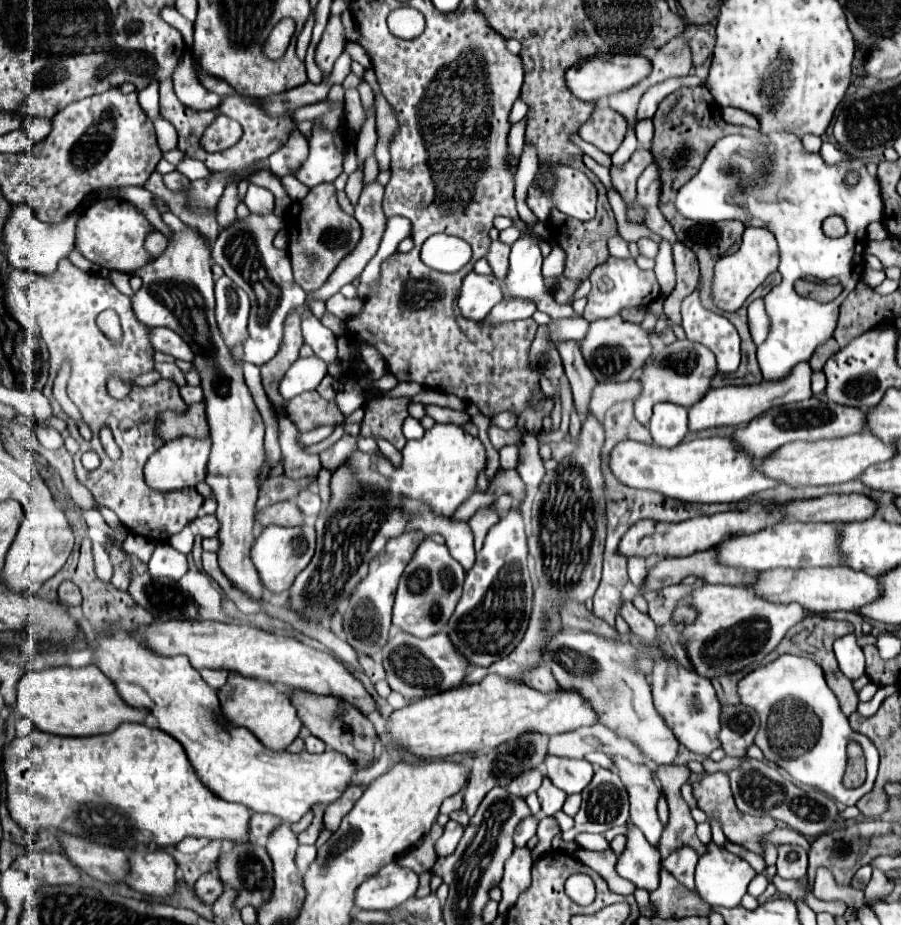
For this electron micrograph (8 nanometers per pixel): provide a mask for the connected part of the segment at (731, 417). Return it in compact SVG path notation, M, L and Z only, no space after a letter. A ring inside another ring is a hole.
M801 362L793 366L793 370L781 378L781 380L761 380L759 384L747 384L747 386L723 386L723 388L711 388L703 400L699 400L695 406L689 408L689 430L705 430L715 426L745 426L761 412L783 406L789 402L801 402L811 398L811 366L809 362Z

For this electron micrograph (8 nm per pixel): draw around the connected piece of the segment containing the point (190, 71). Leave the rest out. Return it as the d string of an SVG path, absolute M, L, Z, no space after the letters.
M185 54L173 72L173 88L177 98L191 110L215 110L223 98L209 92L197 78L190 54Z

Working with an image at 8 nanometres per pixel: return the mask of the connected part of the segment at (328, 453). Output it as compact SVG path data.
M343 434L331 448L323 450L321 454L321 464L323 468L327 468L329 472L335 472L337 466L341 464L347 464L349 456L357 452L357 436L349 436L349 434Z

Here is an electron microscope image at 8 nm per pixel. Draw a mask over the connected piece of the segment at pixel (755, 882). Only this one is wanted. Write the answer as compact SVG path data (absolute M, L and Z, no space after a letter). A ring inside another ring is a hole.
M757 874L753 880L751 880L751 884L749 884L749 894L753 894L755 898L759 896L759 894L763 894L765 892L765 888L767 888L767 878L765 878L765 874Z

